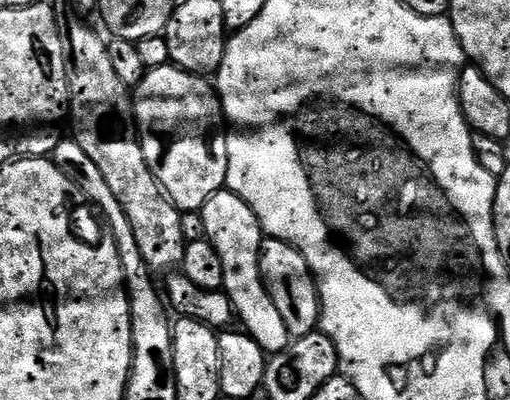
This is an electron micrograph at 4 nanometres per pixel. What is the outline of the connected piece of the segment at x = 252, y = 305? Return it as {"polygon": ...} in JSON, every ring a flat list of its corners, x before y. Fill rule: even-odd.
{"polygon":[[226,190,213,194,209,202,201,209,206,239,221,254,221,262,225,265,225,282,222,291,226,292,231,299,231,306,242,331,248,336,252,336,268,354,283,352,289,347,292,337,285,326,285,318,281,318,281,313,277,311,277,306,273,306,273,298,269,298,269,290,265,290,265,282,261,274,259,256,263,252,263,227,257,222,257,214,249,210,249,206,237,194]]}

